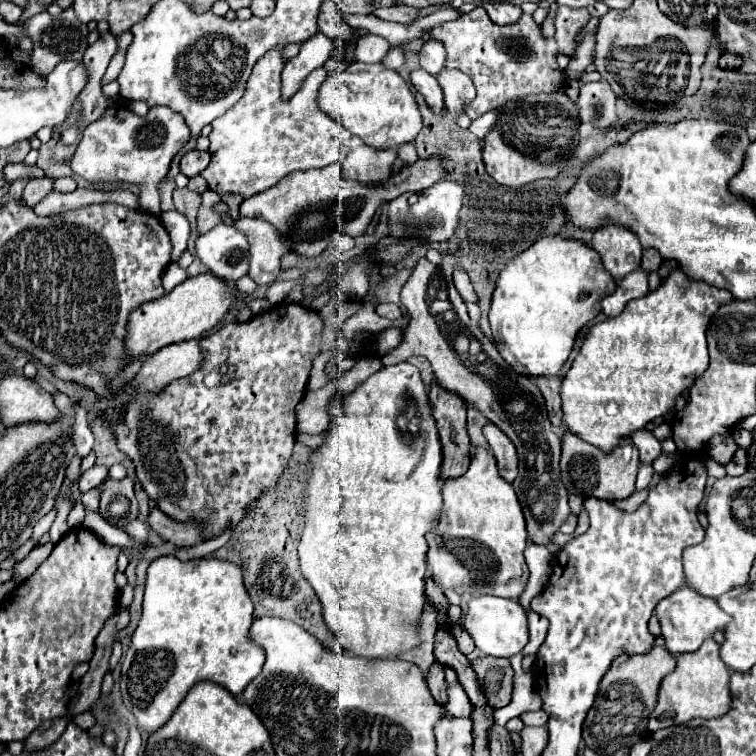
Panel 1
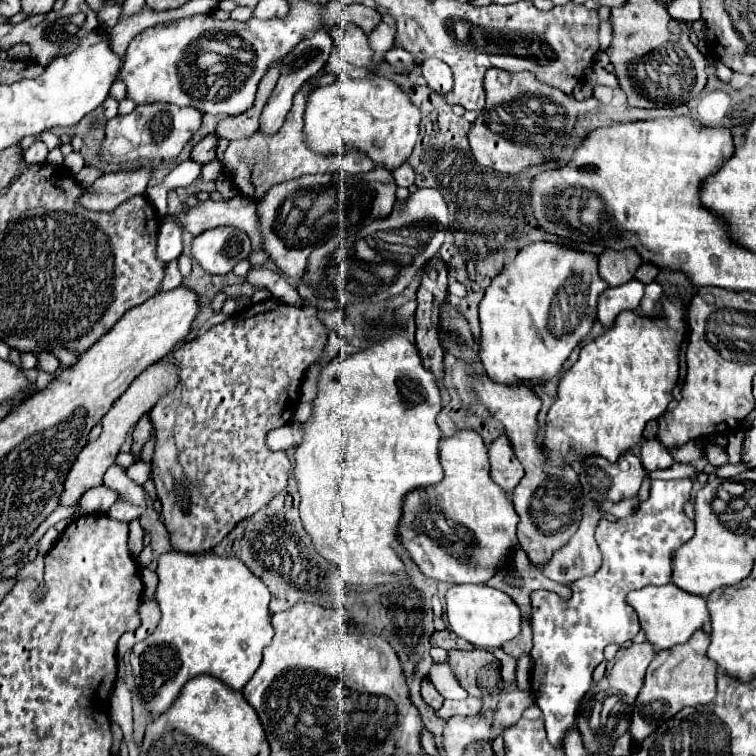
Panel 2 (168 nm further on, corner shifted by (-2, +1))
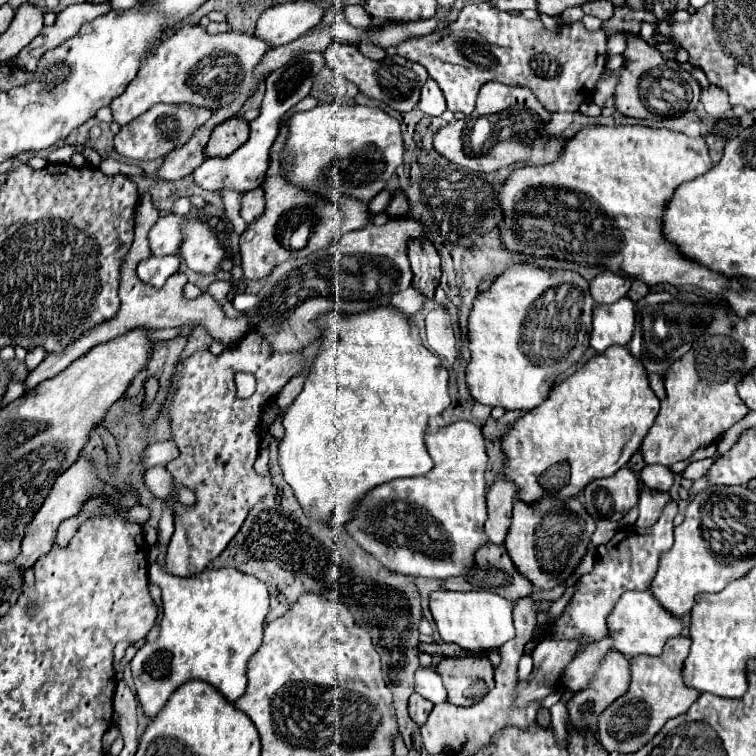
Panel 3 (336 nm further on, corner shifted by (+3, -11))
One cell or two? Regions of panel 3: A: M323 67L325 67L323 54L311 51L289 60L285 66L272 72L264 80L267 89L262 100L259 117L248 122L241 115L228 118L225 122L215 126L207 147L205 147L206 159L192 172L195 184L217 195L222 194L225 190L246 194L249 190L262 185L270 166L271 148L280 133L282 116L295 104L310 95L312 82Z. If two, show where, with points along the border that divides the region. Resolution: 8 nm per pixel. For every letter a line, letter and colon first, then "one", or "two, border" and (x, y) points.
A: two, border (249, 122), (247, 124), (247, 139), (239, 147), (226, 156), (215, 155), (206, 157)

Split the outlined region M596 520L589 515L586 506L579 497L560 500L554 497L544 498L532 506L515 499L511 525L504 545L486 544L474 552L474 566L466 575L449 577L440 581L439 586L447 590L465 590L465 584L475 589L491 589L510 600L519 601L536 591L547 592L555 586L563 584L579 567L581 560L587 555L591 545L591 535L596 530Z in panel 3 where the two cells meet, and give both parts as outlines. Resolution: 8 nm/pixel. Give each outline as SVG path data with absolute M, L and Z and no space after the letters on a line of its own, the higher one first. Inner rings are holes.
M551 496L532 506L515 499L504 546L514 567L530 581L534 591L547 592L567 581L579 567L591 545L595 525L596 520L589 515L579 497L560 500Z
M487 541L486 544L474 552L474 566L466 575L457 577L449 577L446 580L440 581L439 586L447 590L465 590L465 584L475 589L491 589L495 593L500 593L503 597L508 597L510 600L519 601L528 597L534 592L533 585L530 584L525 576L519 574L517 568L514 567L513 561L509 558L504 545L495 545Z

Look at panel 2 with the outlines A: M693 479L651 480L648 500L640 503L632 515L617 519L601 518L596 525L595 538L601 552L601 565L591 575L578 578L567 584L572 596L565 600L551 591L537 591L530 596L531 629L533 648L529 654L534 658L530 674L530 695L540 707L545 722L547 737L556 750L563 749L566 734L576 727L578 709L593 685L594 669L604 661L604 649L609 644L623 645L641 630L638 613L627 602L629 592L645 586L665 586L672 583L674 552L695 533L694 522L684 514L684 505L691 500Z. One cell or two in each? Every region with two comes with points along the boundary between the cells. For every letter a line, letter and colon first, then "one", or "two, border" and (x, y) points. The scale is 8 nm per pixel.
A: one

